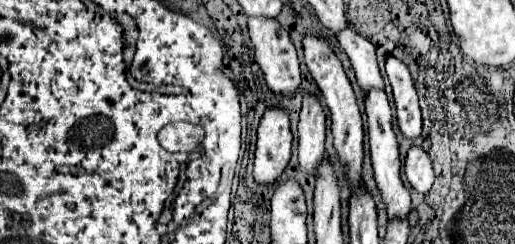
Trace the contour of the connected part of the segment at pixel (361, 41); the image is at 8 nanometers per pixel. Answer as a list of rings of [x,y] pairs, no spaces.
[[[351,26],[343,28],[335,36],[351,60],[351,66],[355,70],[357,84],[361,86],[361,90],[367,92],[369,88],[385,88],[383,78],[379,74],[377,58],[375,58],[375,46],[365,36],[355,32]]]

